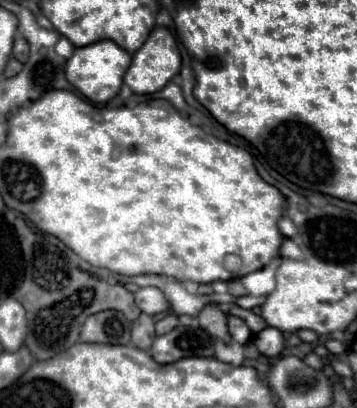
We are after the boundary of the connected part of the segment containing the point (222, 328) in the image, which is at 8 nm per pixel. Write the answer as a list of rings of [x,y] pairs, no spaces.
[[[208,303],[200,315],[198,315],[198,321],[200,321],[200,327],[210,333],[212,337],[218,337],[222,339],[224,343],[230,341],[230,333],[228,333],[228,327],[226,327],[226,319],[228,315],[216,305],[216,303]]]

